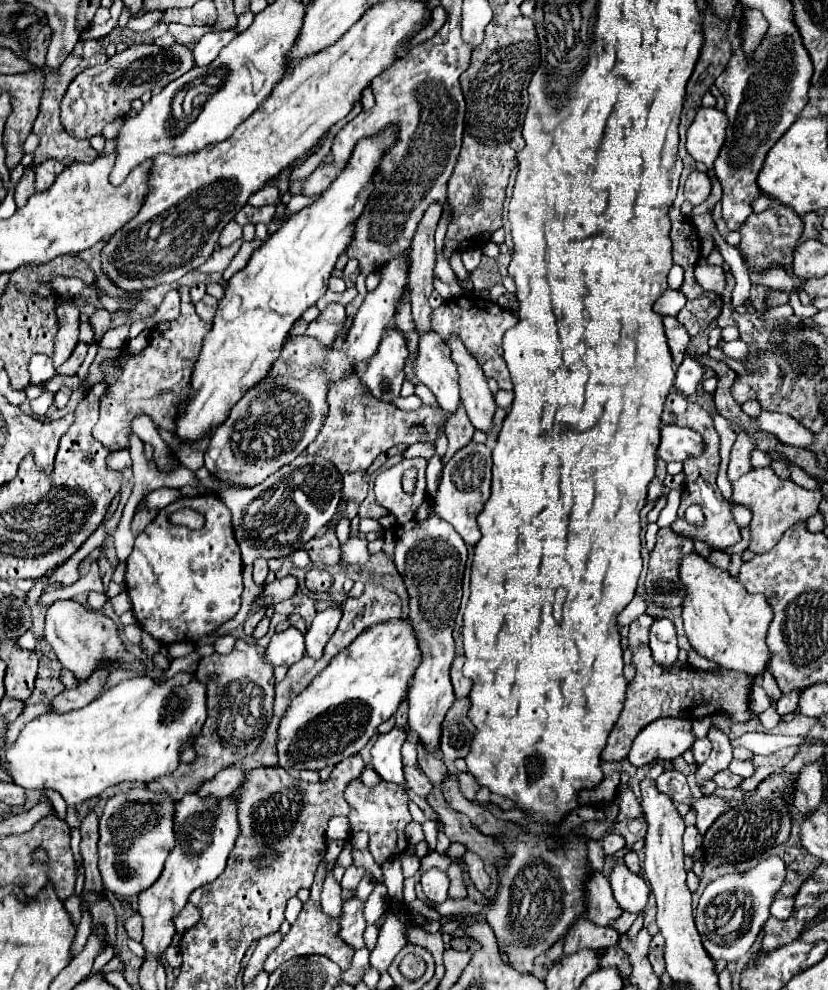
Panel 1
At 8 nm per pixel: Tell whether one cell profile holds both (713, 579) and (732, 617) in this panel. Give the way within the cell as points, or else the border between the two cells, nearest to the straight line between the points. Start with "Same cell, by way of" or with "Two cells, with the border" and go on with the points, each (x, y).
Same cell, by way of (718, 584)

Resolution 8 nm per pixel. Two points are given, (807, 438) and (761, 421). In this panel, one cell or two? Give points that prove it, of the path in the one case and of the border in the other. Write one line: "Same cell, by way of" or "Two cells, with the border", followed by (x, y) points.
Same cell, by way of (783, 434)

